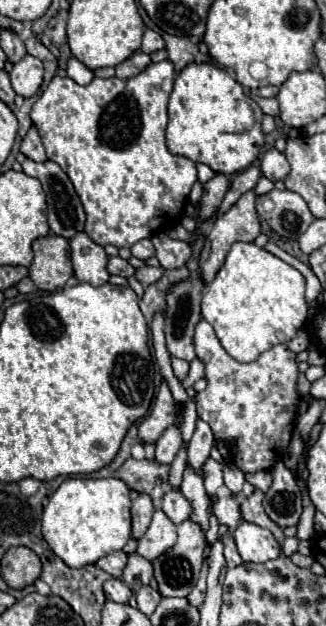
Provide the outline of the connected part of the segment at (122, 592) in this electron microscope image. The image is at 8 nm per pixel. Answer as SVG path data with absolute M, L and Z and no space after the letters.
M109 579L107 583L103 583L103 591L105 591L105 597L115 603L127 603L129 597L133 595L131 589L127 587L127 583L123 583L119 579Z

